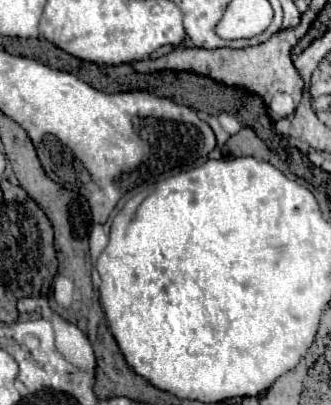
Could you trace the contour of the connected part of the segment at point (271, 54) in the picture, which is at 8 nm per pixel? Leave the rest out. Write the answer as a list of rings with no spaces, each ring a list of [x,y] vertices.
[[[298,23],[296,27],[288,27],[288,29],[278,31],[266,43],[260,43],[260,45],[248,47],[248,49],[224,47],[224,49],[212,49],[210,51],[210,49],[198,49],[198,47],[192,47],[192,49],[178,47],[178,49],[170,51],[168,55],[160,57],[156,61],[150,61],[150,59],[148,61],[136,61],[134,69],[138,73],[152,73],[152,71],[162,71],[162,69],[194,71],[194,73],[212,77],[214,81],[220,81],[224,85],[244,87],[244,89],[260,95],[266,105],[270,105],[270,101],[276,93],[286,93],[294,99],[294,103],[300,103],[302,93],[304,93],[304,81],[302,81],[302,75],[298,73],[298,69],[292,63],[292,49],[306,35],[308,27],[310,27],[310,23]]]

